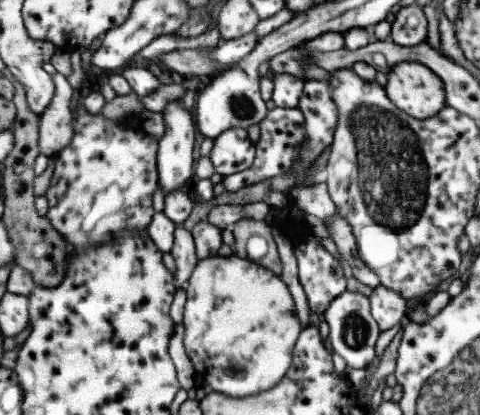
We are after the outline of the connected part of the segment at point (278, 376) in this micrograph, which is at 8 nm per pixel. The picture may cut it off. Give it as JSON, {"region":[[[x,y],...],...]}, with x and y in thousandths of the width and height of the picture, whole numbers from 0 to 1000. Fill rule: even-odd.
{"region":[[[492,610],[479,617],[458,617],[456,612],[444,614],[433,624],[417,627],[417,634],[408,639],[400,667],[392,672],[388,687],[390,720],[383,735],[383,764],[381,776],[383,788],[388,788],[388,846],[396,853],[396,860],[404,867],[404,880],[408,889],[417,889],[421,899],[433,899],[454,913],[442,913],[438,928],[450,945],[463,945],[479,949],[483,957],[521,957],[546,947],[546,942],[558,942],[567,933],[575,933],[592,908],[600,906],[604,899],[604,884],[608,884],[610,841],[621,817],[623,802],[633,793],[625,761],[617,747],[617,728],[610,723],[610,713],[604,706],[604,689],[581,665],[571,658],[569,648],[558,648],[558,643],[533,631],[521,629],[519,622],[508,622],[496,617]]]}

